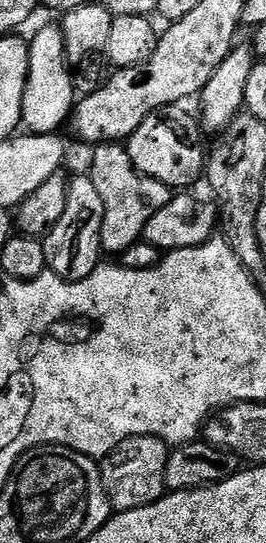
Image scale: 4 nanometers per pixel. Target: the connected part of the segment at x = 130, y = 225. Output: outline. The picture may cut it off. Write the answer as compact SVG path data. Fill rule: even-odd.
M124 142L102 143L94 146L93 171L91 178L99 189L99 197L103 197L103 229L101 230L102 252L120 257L145 238L147 223L167 201L175 194L174 188L168 187L163 181L152 179L143 174L131 159L131 153Z

